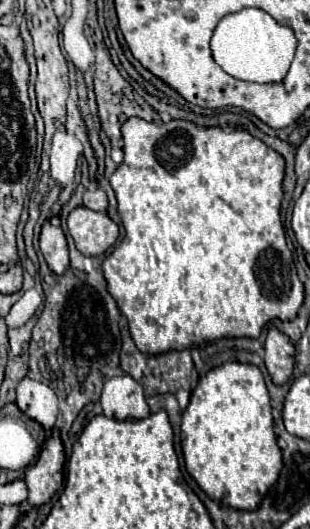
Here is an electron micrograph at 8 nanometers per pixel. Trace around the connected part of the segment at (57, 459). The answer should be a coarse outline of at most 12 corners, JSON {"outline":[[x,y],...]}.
{"outline":[[51,430],[25,482],[33,506],[47,504],[63,482],[65,450]]}

